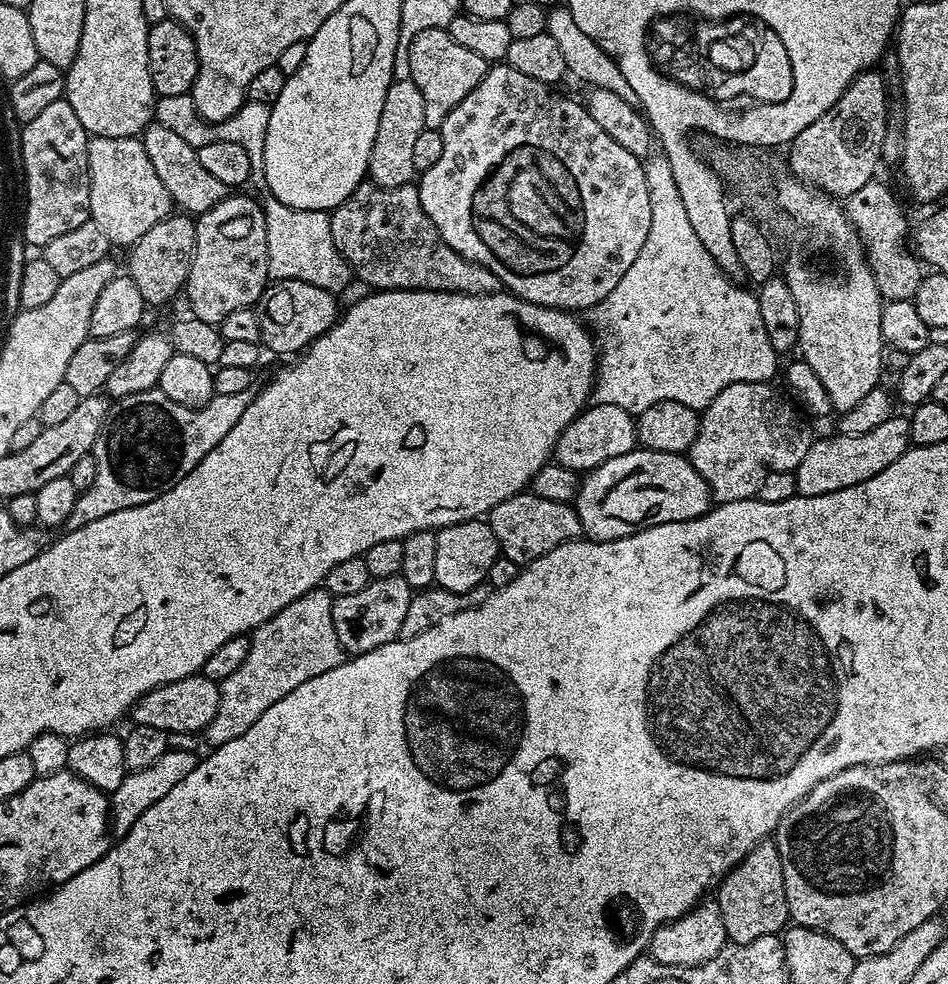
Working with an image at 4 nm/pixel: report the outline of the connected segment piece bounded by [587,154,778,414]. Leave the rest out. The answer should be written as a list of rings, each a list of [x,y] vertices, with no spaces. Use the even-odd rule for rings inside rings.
[[[662,154],[649,155],[644,173],[650,190],[650,234],[646,234],[638,258],[634,258],[630,270],[622,274],[618,286],[587,313],[587,323],[598,349],[591,399],[597,404],[622,406],[622,410],[633,414],[667,400],[702,410],[710,406],[726,386],[734,386],[736,382],[769,383],[776,372],[778,353],[770,346],[755,295],[744,288],[735,288],[733,277],[724,273],[702,246],[690,226],[667,158]]]

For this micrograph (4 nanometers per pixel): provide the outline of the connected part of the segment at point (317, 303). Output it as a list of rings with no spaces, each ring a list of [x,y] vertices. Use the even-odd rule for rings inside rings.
[[[272,280],[254,305],[260,331],[260,344],[280,356],[299,354],[338,319],[337,297],[322,290],[322,286],[310,286],[301,280]]]

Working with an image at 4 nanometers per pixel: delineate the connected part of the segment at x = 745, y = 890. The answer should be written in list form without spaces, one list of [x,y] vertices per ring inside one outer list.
[[[775,843],[756,844],[754,850],[750,850],[750,854],[720,881],[714,899],[720,905],[722,922],[731,943],[749,944],[754,938],[783,933],[790,917],[782,878],[782,858]]]

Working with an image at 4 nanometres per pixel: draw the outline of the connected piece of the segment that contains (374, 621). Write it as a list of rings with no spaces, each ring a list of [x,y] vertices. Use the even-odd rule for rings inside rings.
[[[397,574],[369,580],[365,588],[358,590],[358,594],[335,597],[332,602],[334,634],[338,634],[338,642],[345,653],[369,652],[397,639],[402,630],[402,618],[406,618],[406,610],[410,610],[413,595],[414,589]]]

